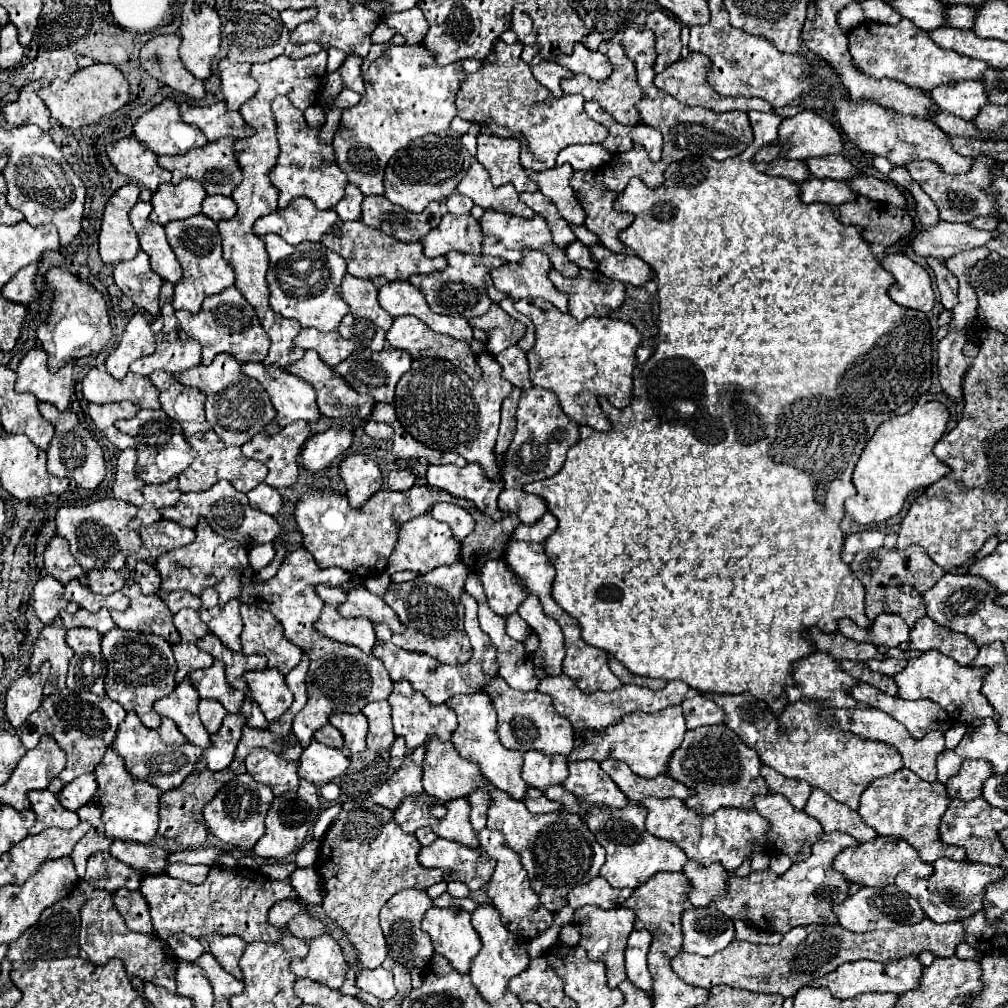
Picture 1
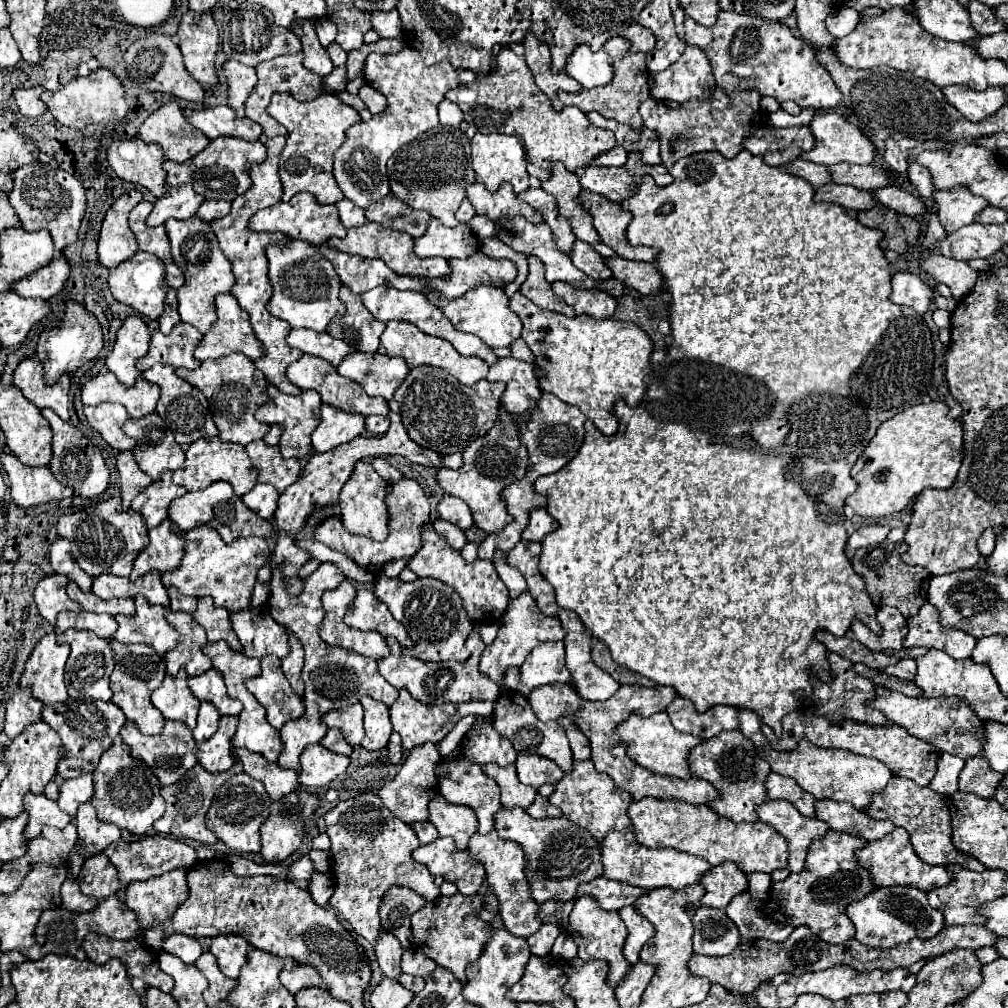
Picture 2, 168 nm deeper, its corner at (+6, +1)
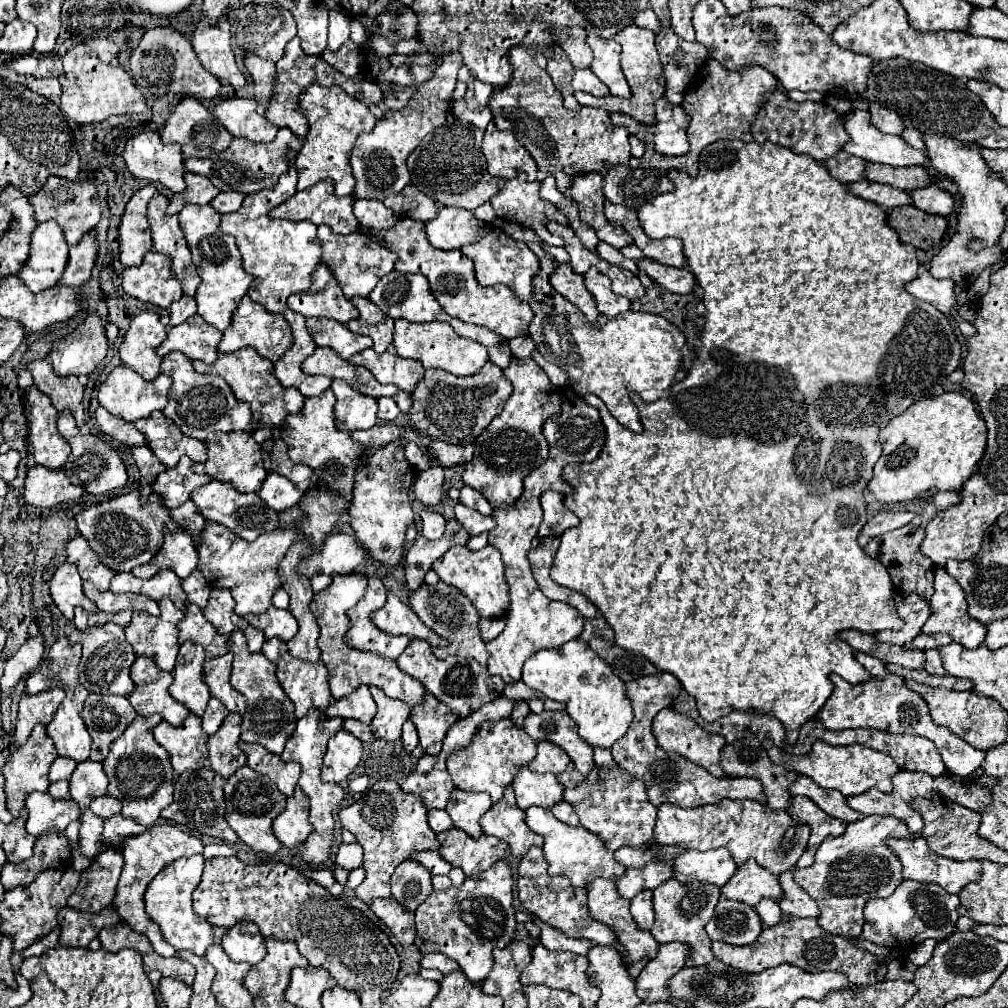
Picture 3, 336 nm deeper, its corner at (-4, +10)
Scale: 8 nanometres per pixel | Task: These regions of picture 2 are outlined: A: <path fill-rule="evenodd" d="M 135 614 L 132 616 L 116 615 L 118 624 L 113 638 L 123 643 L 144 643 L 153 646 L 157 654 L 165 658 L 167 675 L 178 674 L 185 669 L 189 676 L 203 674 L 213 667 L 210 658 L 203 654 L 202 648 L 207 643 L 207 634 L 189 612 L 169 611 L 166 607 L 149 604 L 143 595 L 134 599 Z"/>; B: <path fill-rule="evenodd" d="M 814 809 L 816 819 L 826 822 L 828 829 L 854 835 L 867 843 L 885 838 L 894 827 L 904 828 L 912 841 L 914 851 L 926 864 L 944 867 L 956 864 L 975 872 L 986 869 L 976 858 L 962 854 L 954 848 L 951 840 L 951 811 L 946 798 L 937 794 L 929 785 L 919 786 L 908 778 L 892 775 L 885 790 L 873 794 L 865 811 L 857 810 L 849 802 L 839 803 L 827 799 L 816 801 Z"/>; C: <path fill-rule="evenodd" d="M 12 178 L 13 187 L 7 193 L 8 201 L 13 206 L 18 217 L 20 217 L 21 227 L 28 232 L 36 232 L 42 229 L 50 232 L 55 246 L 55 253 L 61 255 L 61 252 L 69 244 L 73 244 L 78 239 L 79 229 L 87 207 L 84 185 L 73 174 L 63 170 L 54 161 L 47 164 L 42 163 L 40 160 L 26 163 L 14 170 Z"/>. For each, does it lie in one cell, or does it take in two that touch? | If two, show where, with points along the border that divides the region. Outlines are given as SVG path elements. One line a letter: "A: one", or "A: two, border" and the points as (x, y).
A: two, border (167, 610), (165, 612), (165, 619), (175, 630), (178, 638), (175, 645), (163, 657)
B: two, border (864, 812), (874, 819), (889, 820), (894, 826)
C: one

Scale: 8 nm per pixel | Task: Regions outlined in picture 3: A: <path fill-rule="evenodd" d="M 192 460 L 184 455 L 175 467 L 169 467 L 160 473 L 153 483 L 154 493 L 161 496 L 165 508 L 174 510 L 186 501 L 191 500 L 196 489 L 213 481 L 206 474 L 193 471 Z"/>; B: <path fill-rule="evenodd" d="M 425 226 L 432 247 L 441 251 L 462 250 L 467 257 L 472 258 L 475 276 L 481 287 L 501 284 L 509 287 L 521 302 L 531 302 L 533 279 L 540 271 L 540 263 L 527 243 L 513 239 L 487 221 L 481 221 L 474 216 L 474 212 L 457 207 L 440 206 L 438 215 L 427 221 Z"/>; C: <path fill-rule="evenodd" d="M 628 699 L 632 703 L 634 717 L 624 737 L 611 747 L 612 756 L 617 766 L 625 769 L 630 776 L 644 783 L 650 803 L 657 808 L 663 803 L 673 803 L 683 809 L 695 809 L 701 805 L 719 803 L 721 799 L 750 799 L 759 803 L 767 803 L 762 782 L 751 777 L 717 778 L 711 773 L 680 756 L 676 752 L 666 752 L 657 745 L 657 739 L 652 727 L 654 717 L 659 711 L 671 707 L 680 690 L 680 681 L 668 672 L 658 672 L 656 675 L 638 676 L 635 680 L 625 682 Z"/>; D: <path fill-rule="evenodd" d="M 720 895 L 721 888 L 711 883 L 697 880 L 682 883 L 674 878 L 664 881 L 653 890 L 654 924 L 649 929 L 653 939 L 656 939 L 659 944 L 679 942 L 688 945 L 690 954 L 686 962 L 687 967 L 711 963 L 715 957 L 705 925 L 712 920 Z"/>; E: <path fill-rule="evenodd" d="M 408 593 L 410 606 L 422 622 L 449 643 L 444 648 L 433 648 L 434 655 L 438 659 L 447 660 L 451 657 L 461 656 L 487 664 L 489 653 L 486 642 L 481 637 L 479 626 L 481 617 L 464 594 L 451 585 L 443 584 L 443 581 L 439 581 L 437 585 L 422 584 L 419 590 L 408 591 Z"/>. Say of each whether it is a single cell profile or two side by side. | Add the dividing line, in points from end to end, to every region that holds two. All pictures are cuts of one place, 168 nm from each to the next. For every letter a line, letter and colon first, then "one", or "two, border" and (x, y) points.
A: one
B: two, border (494, 227), (477, 240), (464, 245), (461, 249)
C: one
D: one
E: one

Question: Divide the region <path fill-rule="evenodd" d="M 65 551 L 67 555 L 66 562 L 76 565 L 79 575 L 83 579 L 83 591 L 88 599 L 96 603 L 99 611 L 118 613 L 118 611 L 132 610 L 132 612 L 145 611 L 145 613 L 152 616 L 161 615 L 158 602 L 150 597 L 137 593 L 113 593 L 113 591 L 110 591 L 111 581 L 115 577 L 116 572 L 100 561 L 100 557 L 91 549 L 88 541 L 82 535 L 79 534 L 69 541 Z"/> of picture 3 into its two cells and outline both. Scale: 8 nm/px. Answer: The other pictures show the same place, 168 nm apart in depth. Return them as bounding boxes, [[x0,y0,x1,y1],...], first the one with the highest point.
[[65,534,116,591],[83,581,160,616]]

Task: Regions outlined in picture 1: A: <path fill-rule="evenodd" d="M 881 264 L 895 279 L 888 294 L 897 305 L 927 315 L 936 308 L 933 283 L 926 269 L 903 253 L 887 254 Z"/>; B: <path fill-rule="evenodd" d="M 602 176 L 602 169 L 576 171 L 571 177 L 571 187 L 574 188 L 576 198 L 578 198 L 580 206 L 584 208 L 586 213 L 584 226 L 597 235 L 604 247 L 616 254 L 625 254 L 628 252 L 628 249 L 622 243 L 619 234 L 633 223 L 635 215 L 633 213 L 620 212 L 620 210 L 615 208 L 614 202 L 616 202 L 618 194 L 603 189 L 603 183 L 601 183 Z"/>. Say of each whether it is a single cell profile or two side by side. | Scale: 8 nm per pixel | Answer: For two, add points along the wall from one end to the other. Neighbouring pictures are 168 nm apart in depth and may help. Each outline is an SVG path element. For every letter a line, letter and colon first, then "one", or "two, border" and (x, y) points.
A: one
B: one

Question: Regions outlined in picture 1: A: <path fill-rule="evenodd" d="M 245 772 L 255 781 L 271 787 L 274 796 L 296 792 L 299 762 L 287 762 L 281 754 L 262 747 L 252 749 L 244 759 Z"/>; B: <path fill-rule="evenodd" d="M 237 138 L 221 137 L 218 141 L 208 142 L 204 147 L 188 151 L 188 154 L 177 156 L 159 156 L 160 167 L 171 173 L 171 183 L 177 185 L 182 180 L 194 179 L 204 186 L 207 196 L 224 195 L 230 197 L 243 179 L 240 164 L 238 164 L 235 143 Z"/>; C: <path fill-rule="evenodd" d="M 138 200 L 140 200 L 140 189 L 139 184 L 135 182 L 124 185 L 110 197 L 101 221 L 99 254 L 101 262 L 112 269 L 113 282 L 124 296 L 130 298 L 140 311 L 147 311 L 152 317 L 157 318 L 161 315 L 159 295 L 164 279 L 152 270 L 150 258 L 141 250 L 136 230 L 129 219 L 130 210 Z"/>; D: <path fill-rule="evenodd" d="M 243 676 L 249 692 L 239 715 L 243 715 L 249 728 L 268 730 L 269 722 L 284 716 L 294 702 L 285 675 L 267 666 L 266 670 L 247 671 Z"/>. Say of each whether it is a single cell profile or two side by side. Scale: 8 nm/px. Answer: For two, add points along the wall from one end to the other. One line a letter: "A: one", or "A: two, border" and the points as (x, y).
A: one
B: one
C: two, border (141, 250), (131, 258), (117, 262), (110, 267)
D: two, border (246, 719), (249, 715), (250, 707), (255, 703), (268, 722)

